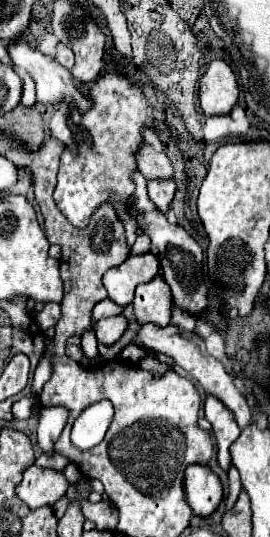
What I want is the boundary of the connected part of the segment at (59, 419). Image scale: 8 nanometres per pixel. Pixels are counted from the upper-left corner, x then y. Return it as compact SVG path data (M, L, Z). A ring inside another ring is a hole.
M43 408L43 414L39 418L39 428L37 428L37 438L39 438L39 446L41 450L45 450L45 454L53 456L53 444L59 438L63 426L67 422L67 410L63 408Z

